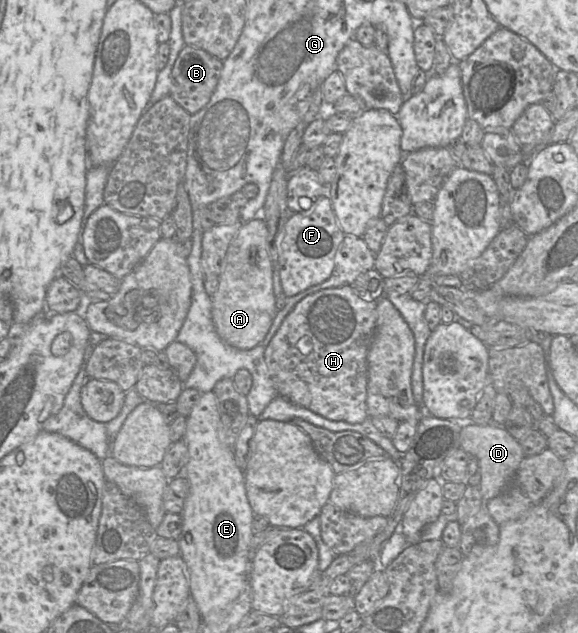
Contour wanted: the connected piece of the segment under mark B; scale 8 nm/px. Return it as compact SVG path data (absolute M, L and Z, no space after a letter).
M185 44L172 68L169 96L190 115L198 112L209 102L222 68L223 61Z

